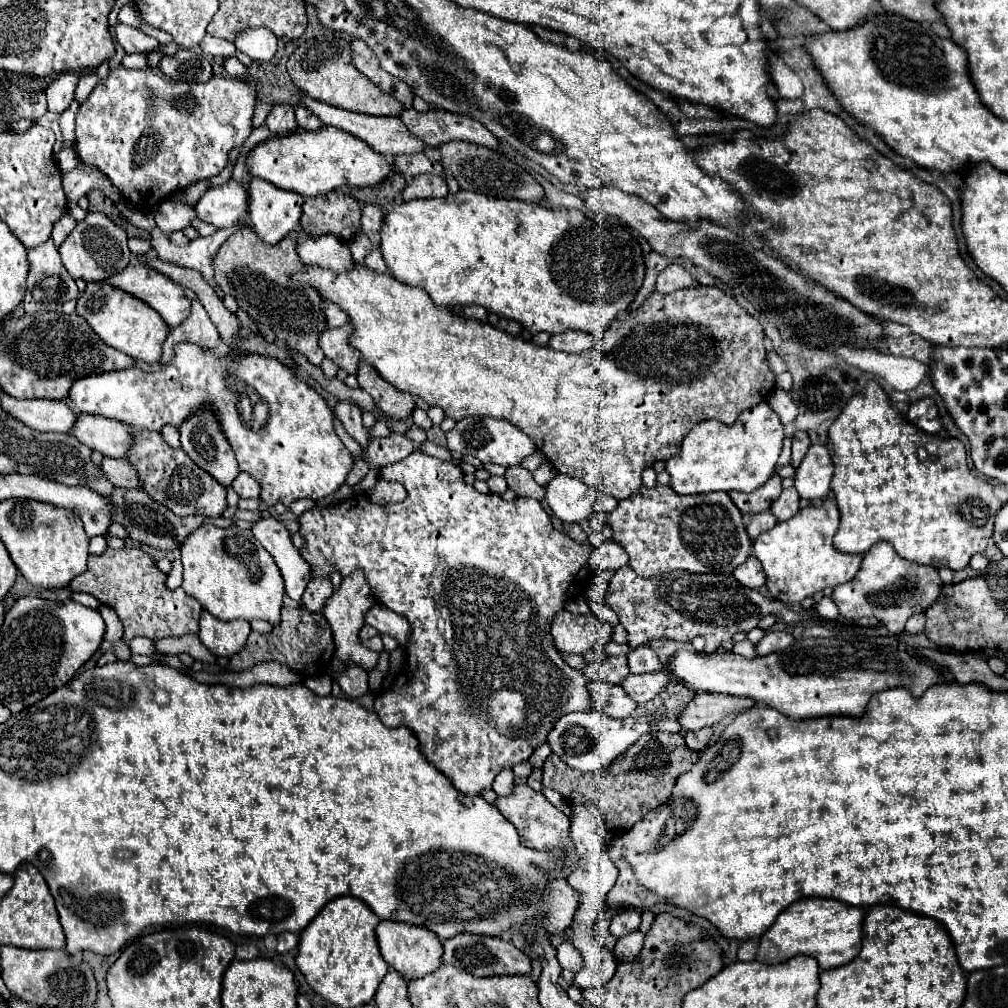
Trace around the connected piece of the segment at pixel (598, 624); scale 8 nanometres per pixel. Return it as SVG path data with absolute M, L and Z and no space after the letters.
M561 611L551 621L551 633L555 639L555 647L561 653L585 655L595 651L599 643L611 641L613 627L593 613L589 615L571 615Z

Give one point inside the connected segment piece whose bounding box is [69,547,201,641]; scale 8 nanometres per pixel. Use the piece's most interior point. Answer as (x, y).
(128, 580)

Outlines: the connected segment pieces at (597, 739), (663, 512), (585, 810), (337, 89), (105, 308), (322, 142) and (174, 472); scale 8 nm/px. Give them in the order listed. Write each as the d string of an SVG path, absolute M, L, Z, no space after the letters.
M589 711L589 713L569 713L563 715L553 731L547 735L547 743L551 747L551 751L555 755L559 755L559 759L563 759L569 767L583 771L583 773L597 773L603 771L611 765L611 761L615 761L625 749L629 749L641 735L645 735L651 727L651 723L657 721L655 717L645 719L611 719L609 715L603 715L601 711Z
M655 485L641 487L629 499L619 501L617 509L609 513L609 525L613 529L613 539L619 541L627 555L629 567L647 577L663 575L675 569L689 573L731 573L737 565L741 565L751 555L751 539L743 527L743 515L733 505L727 493L707 493L707 495L675 495L671 487Z
M571 805L573 809L573 821L571 821L571 839L575 845L575 851L579 853L579 867L573 871L567 879L567 883L579 893L579 909L575 913L575 921L571 927L571 943L581 953L583 967L575 973L573 983L577 989L591 989L602 987L611 981L615 975L617 959L611 949L601 945L595 937L595 921L603 909L603 903L615 885L617 879L617 867L607 855L607 841L611 839L611 833L605 827L603 813L591 805Z
M327 31L323 35L315 35L307 41L303 41L295 53L289 57L287 61L287 71L295 83L295 87L299 91L303 91L303 95L311 95L323 103L331 103L331 107L343 107L345 111L359 111L365 115L389 115L389 117L399 117L399 111L405 111L405 107L393 97L387 95L383 91L379 91L379 87L375 87L353 63L351 63L351 41L345 33L341 31Z
M89 281L87 289L77 299L75 313L81 315L109 347L133 359L141 359L145 363L161 361L163 339L167 339L169 327L165 325L165 321L159 317L155 309L135 299L133 295L109 285L107 281Z
M321 127L319 131L295 131L287 139L267 139L247 155L247 171L253 177L265 179L279 189L295 191L303 197L325 195L339 187L369 187L393 173L393 167L383 155L373 151L367 143L339 131L335 127Z
M141 431L133 437L129 463L139 471L139 477L143 479L143 489L155 501L159 501L179 517L187 515L219 517L227 507L225 499L227 489L215 477L209 477L201 467L197 467L195 461L183 449L169 447L157 431Z

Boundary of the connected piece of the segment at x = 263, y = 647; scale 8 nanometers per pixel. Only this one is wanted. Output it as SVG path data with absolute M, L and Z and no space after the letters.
M281 609L281 623L273 629L269 635L259 635L251 631L247 645L231 657L231 671L249 671L257 663L265 661L277 661L281 665L287 665L295 673L301 673L301 677L315 677L325 675L331 659L335 655L335 645L331 637L331 627L327 619L319 615L311 615L309 611L301 609Z

